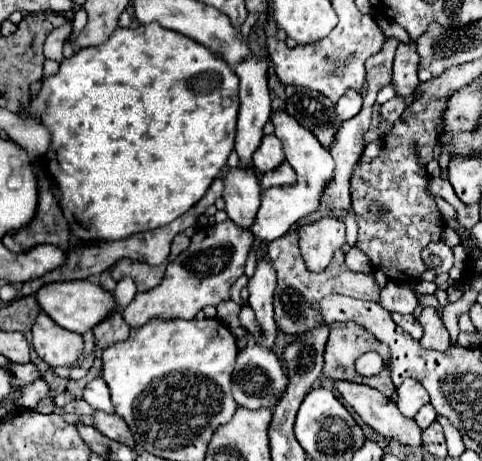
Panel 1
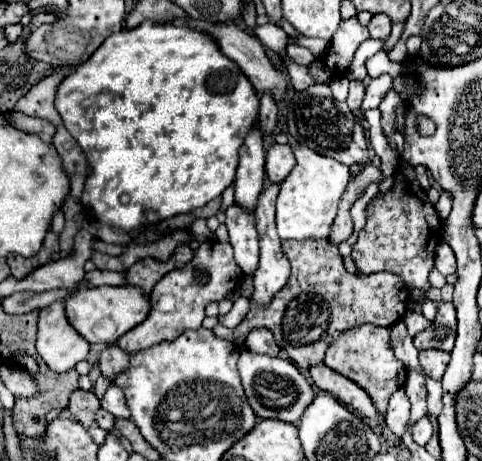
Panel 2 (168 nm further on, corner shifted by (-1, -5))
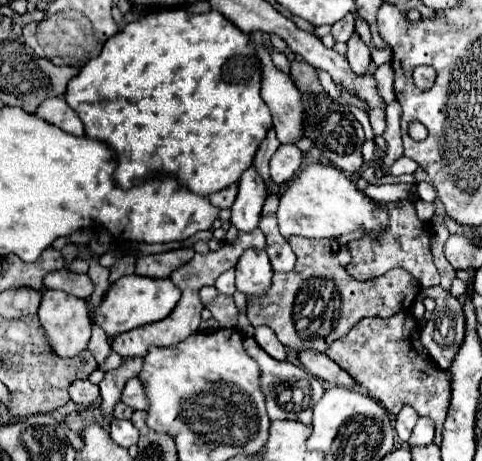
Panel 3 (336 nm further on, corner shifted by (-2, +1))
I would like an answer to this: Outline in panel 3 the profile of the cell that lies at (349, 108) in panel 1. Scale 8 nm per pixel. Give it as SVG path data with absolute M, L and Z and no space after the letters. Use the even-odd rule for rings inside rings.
M353 34L347 42L349 50L347 50L347 60L351 70L355 70L355 74L367 74L369 72L369 64L371 64L371 54L369 48L361 42L359 34Z

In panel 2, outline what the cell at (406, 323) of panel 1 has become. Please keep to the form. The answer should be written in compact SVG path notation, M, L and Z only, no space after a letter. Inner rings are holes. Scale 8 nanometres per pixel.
M438 292L438 314L434 322L414 338L416 350L444 350L452 352L456 340L456 308L452 302L442 300Z

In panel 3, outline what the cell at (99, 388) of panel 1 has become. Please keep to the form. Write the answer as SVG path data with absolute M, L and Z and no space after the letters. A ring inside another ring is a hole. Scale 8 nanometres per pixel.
M131 378L127 382L127 386L123 388L121 402L131 406L133 410L145 410L147 408L147 400L145 400L145 394L143 394L143 384L141 384L139 378Z

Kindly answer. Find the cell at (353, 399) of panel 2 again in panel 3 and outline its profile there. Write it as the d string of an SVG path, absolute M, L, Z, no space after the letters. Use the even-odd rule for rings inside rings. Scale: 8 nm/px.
M305 350L299 354L301 364L305 366L307 372L311 372L311 376L331 382L335 386L343 386L343 388L353 388L357 382L341 368L337 366L327 354L315 352L315 350Z

